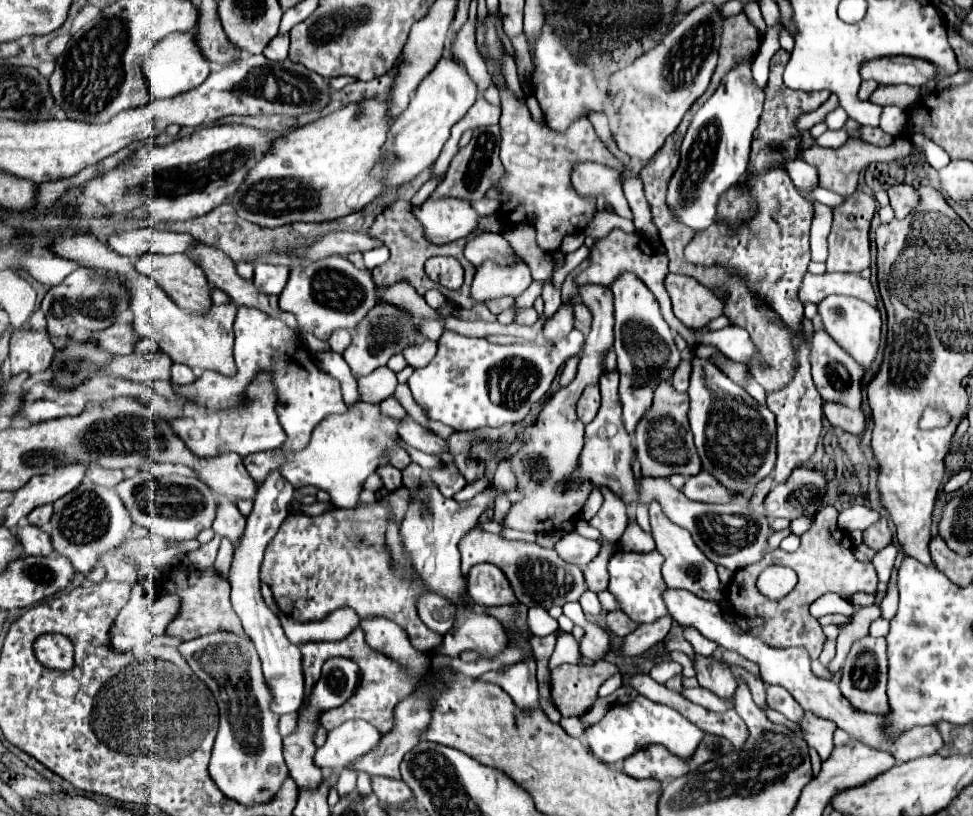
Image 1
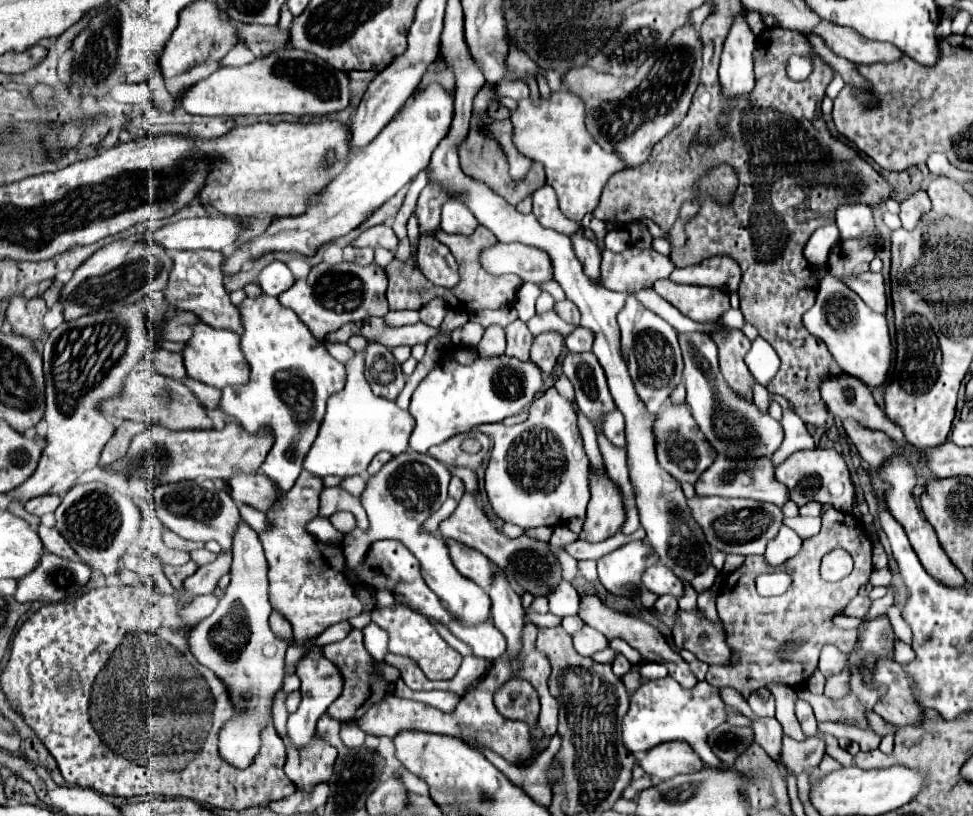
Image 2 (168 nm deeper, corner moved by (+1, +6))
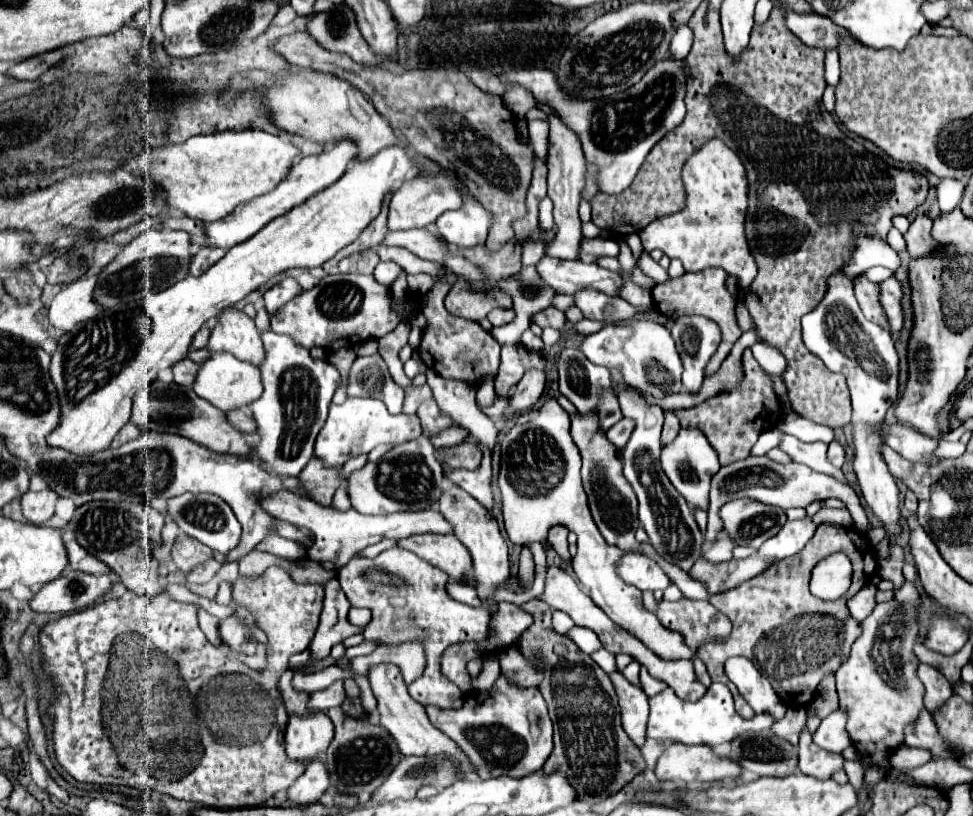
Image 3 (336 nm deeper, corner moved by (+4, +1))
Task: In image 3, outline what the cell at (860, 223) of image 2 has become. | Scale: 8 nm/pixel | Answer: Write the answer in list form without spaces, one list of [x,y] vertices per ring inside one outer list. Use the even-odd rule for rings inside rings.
[[[858,235],[854,239],[848,263],[844,265],[842,271],[848,277],[856,277],[874,265],[882,265],[882,267],[888,267],[890,271],[897,271],[900,259],[896,251],[888,245],[888,241],[884,241],[882,237]]]

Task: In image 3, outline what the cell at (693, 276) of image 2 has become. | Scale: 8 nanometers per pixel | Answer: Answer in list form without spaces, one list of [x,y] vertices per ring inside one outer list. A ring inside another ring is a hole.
[[[646,251],[642,253],[642,259],[640,259],[640,269],[650,277],[654,279],[656,283],[662,283],[662,281],[668,281],[670,275],[666,273],[666,269],[662,269]]]

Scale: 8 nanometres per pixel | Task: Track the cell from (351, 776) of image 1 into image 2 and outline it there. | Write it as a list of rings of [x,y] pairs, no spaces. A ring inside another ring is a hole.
[[[349,720],[349,722],[343,722],[343,724],[341,724],[341,740],[347,742],[351,748],[357,748],[357,746],[363,744],[365,734],[363,734],[363,730],[357,726],[355,720]]]

